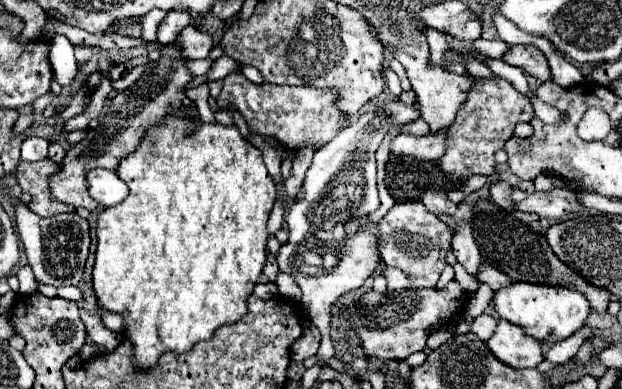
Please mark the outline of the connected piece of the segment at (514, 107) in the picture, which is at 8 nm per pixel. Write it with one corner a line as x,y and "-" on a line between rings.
498,76
476,78
476,84
470,88
470,96
466,96
466,102
460,106
454,124
448,128
446,152
436,160
436,164
456,184
474,174
490,176
496,168
494,154
504,148
506,140
510,140
514,126
518,122
530,122
532,118
534,108
530,100
520,94
508,80

